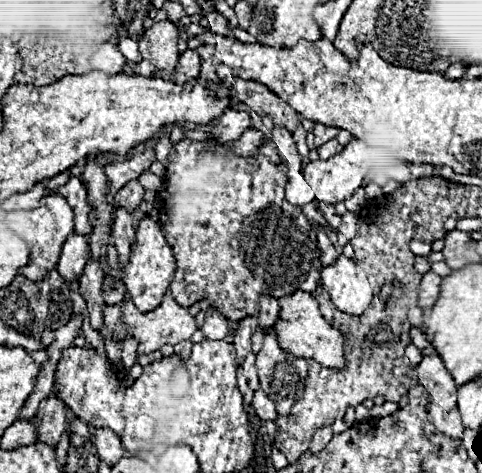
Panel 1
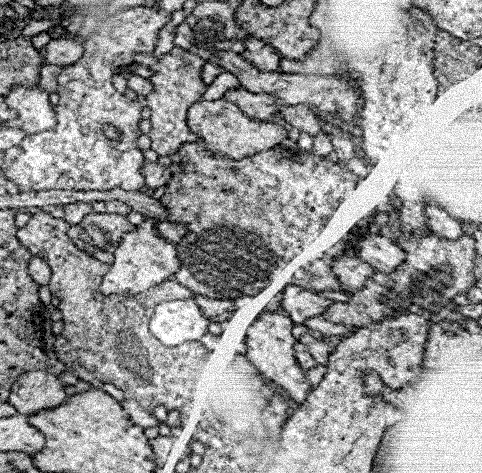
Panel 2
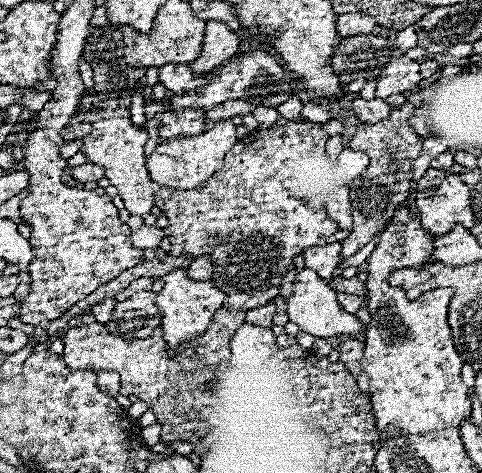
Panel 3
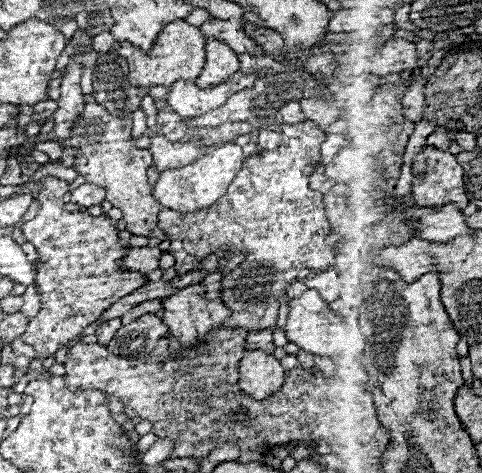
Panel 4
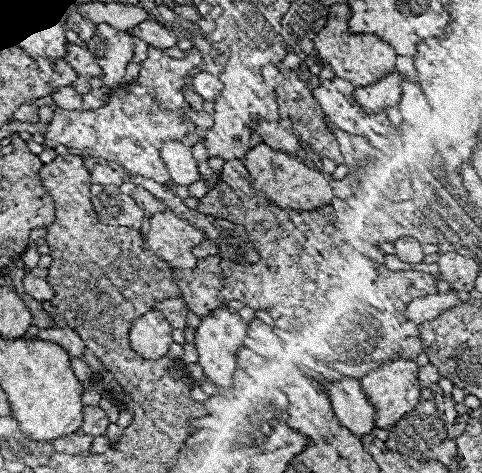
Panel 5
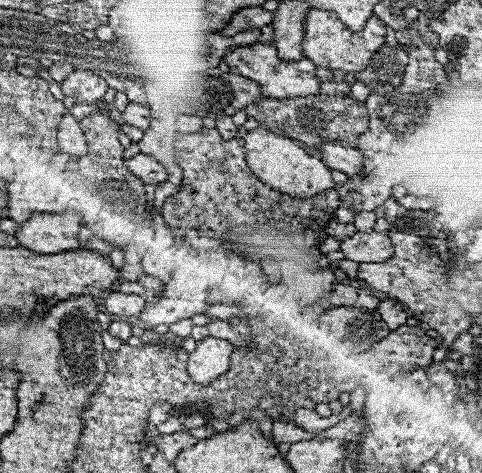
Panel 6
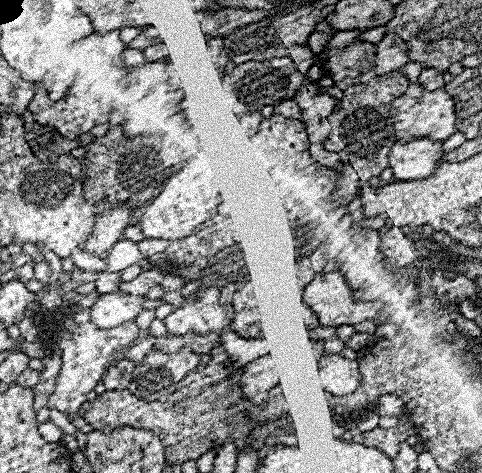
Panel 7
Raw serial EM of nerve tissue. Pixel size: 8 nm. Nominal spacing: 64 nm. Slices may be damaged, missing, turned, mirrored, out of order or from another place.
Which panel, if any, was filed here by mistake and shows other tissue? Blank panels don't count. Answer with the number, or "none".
none

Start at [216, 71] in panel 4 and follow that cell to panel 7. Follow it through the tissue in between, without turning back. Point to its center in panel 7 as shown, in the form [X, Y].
[98, 52]

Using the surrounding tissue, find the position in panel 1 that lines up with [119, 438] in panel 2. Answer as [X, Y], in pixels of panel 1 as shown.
[456, 301]

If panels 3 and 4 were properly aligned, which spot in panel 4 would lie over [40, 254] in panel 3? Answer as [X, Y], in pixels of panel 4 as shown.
[44, 275]

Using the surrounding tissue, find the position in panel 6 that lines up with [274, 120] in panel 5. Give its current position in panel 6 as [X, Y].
[347, 144]

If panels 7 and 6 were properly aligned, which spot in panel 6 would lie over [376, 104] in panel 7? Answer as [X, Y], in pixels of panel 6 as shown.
[94, 183]

